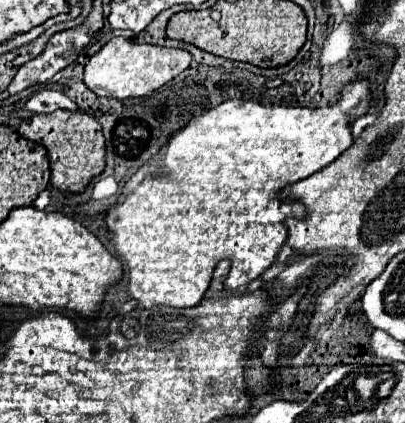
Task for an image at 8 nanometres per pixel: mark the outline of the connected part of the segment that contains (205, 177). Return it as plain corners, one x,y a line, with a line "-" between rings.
357,78
355,82
349,82
341,90
341,96
339,96
339,100
333,106
325,106
325,108
297,108
297,106
263,106
263,104
251,102
251,100
227,100
227,102
223,102
223,104
207,110
205,114
193,118
185,128
181,128
179,132
175,132
169,138
169,142
159,150
159,154
155,154
155,160
149,160
141,168
143,174
145,174
143,182
123,202
119,202
117,206
113,206
107,212
107,218
105,218
109,230
113,232
117,252
129,264
129,270
131,270
129,294
139,302
141,308
151,308
151,306
159,306
159,304
175,306
175,308
197,306
201,302
203,294
209,288
213,268
217,266
217,262
221,262
225,258
229,258
233,262
233,266
229,270
229,276
225,280
225,288
227,290
243,288
251,280
259,278
273,264
273,260
277,258
281,246
287,240
285,220
291,218
291,216
295,216
295,218
305,218
307,216
307,210
305,210
303,204
299,204
299,202
281,202
279,196
277,196
279,190
283,190
287,184
299,182
301,178
307,178
307,176
319,172
321,168
325,168
327,164
331,164
335,158
339,158
339,154
343,154
353,144
353,134
351,134
351,128
349,128
351,120
363,116
369,110
369,106
371,106
371,88
369,88
369,82
363,80
363,78

